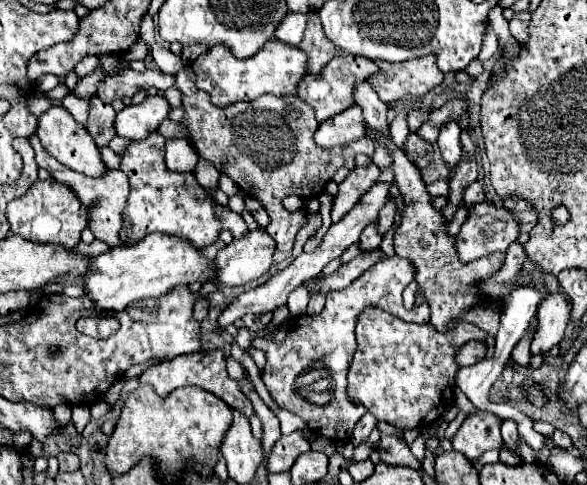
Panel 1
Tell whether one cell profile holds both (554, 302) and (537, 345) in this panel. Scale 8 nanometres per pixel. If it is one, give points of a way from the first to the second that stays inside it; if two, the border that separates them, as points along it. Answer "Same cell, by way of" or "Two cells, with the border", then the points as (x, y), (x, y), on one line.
Same cell, by way of (546, 332)

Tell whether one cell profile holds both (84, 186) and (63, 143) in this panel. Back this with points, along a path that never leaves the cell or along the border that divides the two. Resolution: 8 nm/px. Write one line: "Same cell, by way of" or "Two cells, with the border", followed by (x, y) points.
Two cells, with the border (36, 134), (36, 138), (39, 138), (43, 149), (69, 169), (96, 178), (104, 175), (104, 172), (107, 172), (108, 169)

